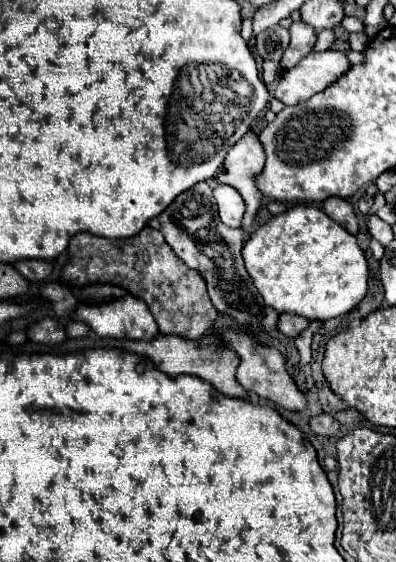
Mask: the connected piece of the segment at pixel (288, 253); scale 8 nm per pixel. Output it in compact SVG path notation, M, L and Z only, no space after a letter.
M294 205L258 227L242 247L242 257L258 293L278 313L298 313L308 321L326 321L350 313L368 293L368 261L356 237L314 205Z

